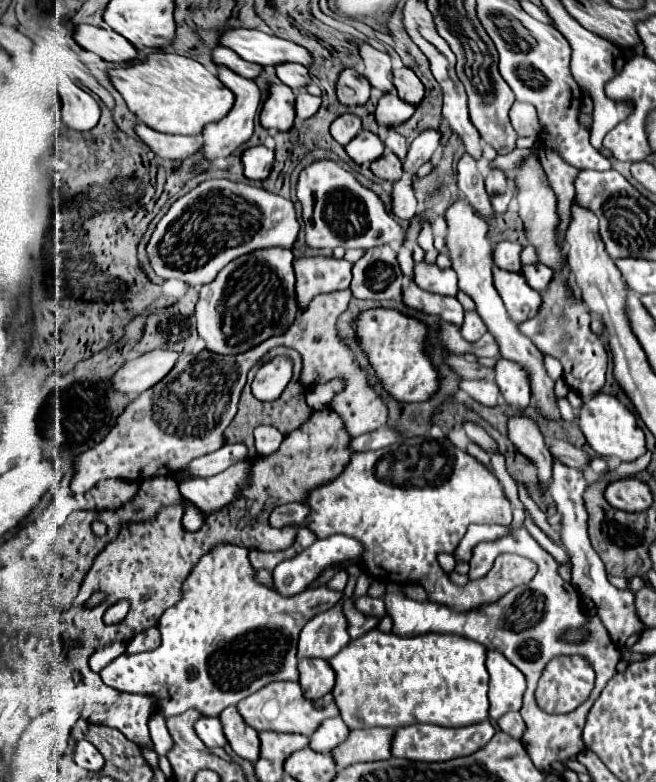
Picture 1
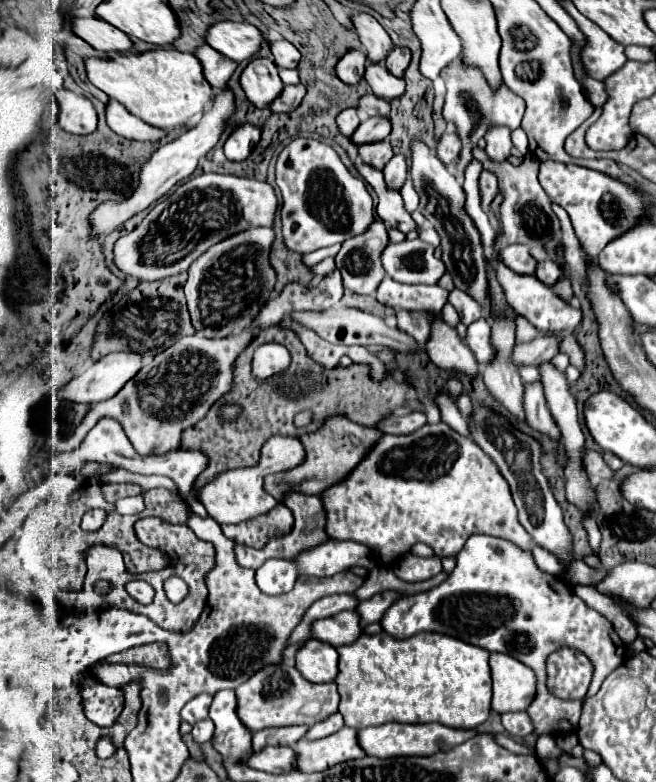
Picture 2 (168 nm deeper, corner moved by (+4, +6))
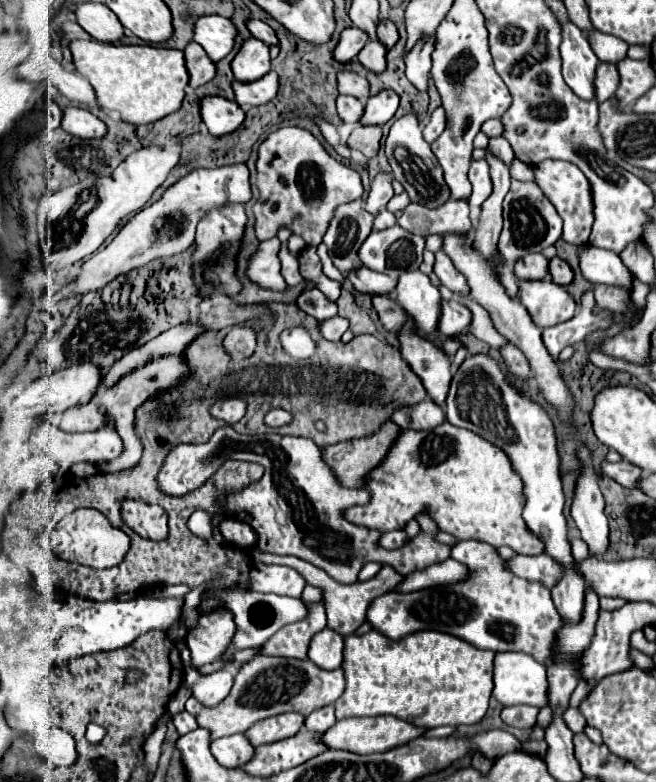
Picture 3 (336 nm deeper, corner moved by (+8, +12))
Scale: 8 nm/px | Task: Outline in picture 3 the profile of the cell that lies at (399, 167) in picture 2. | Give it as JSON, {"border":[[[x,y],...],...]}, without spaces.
{"border":[[[378,174],[376,178],[374,178],[374,182],[372,182],[372,188],[370,188],[370,194],[368,194],[368,198],[366,198],[366,204],[364,204],[364,208],[372,214],[372,216],[376,216],[386,204],[388,204],[388,200],[394,196],[394,190],[392,190],[392,184],[390,184],[390,180],[388,180],[388,174]]]}

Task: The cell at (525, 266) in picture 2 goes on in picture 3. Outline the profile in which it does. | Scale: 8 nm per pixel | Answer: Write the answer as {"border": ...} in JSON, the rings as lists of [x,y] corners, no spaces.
{"border":[[[530,254],[514,264],[514,274],[518,280],[548,280],[548,260],[542,254]]]}

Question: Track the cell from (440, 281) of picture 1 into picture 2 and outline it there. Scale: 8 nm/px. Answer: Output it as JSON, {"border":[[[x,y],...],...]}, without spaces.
{"border":[[[418,238],[388,244],[382,252],[382,264],[390,278],[406,284],[438,284],[446,274],[446,266],[434,256],[434,248]]]}

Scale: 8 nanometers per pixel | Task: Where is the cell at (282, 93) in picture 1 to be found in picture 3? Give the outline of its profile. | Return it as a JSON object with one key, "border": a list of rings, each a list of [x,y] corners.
{"border":[[[248,38],[240,46],[238,54],[230,62],[232,74],[236,80],[258,80],[258,76],[264,76],[270,72],[270,50],[262,40]]]}

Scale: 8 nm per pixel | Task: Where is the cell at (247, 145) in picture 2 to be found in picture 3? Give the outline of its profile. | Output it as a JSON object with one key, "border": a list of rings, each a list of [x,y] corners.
{"border":[[[204,96],[200,100],[200,116],[212,136],[230,134],[244,122],[244,110],[222,96]]]}

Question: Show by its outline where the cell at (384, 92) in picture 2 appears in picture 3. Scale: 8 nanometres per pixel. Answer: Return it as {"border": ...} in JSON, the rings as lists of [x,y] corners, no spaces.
{"border":[[[370,40],[358,54],[358,60],[362,62],[362,66],[366,70],[372,70],[372,72],[382,72],[386,60],[386,46],[382,46],[378,40]]]}

